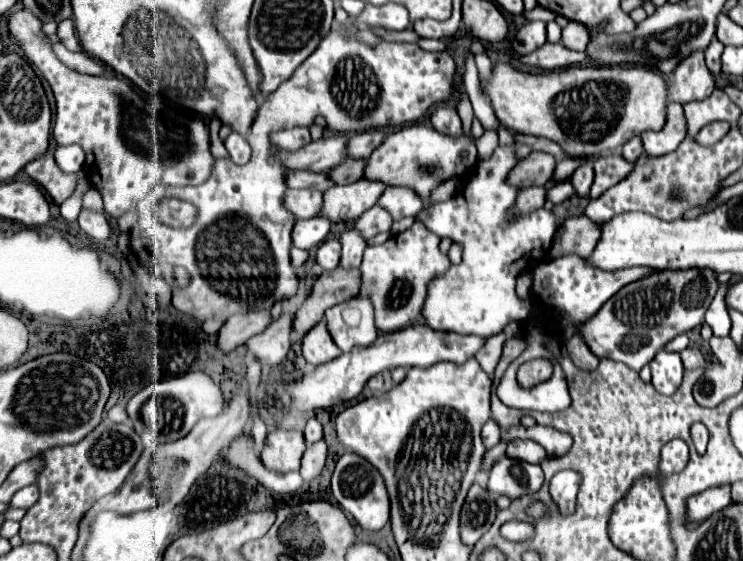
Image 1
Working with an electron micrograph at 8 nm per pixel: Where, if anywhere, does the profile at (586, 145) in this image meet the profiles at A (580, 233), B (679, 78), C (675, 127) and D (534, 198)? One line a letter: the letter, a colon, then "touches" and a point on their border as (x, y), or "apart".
A: apart
B: touches (668, 89)
C: touches (662, 126)
D: apart

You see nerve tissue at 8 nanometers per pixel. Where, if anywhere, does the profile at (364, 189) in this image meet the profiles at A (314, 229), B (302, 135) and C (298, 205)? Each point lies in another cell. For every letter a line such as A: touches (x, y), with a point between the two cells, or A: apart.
A: touches (327, 218)
B: apart
C: touches (322, 203)

